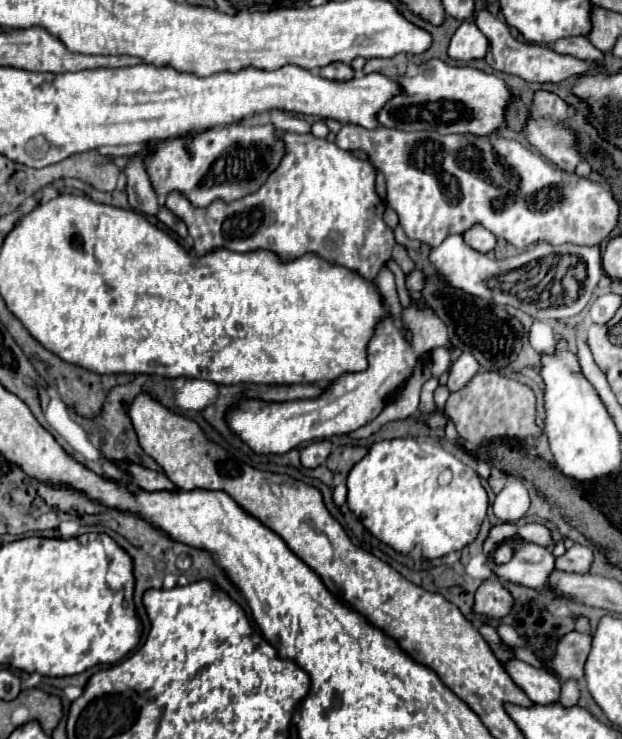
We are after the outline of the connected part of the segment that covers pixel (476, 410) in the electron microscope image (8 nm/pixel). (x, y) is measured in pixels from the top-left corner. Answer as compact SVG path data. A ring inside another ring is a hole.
M478 373L474 375L462 389L450 393L444 411L448 419L456 425L458 435L472 445L484 445L490 439L526 439L528 435L538 437L538 427L534 423L536 409L534 409L534 393L512 379L504 379L498 373Z

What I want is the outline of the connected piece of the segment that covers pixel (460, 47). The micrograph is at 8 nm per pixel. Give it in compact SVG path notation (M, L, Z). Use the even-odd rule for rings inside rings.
M464 21L458 27L448 47L448 55L456 61L484 59L486 51L488 51L488 39L474 23L468 23L468 21Z

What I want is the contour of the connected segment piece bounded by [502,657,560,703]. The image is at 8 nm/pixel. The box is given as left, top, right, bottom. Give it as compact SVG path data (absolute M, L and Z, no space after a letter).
M506 659L502 663L510 679L528 695L534 703L556 703L560 697L560 681L540 667L532 667L520 659Z

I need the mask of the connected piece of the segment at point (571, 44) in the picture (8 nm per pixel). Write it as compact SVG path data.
M566 37L566 39L558 39L550 45L556 53L560 55L572 55L576 59L586 59L586 61L600 61L604 57L604 53L596 47L592 47L592 43L588 43L586 37Z

